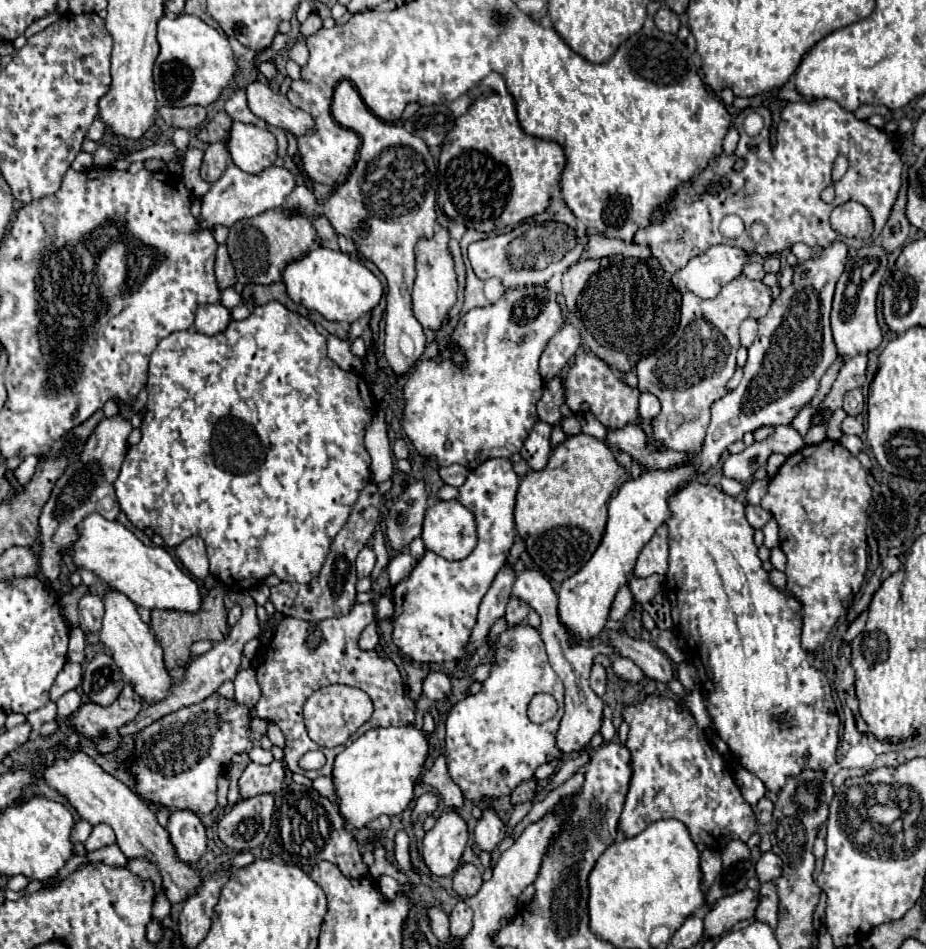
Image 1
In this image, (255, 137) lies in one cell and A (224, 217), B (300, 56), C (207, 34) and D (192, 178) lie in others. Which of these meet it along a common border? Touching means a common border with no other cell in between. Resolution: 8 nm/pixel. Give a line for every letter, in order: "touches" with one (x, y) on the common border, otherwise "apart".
A: touches (252, 173)
B: apart
C: apart
D: apart

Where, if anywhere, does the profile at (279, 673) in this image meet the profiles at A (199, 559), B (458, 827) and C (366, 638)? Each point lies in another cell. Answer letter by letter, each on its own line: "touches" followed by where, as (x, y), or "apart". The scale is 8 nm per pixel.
A: apart
B: apart
C: touches (359, 637)

